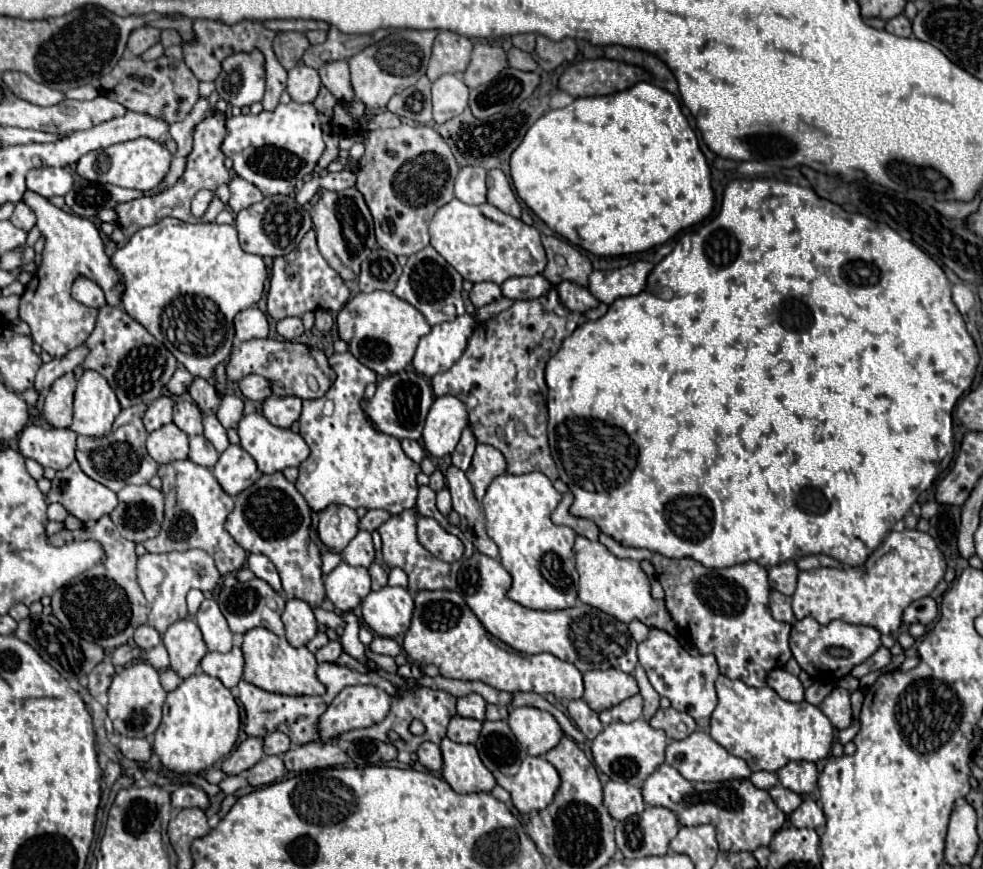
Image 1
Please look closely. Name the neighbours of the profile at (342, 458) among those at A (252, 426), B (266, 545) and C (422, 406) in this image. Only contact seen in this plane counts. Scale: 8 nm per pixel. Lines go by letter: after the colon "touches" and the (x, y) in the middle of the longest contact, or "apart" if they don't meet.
A: touches (306, 445)
B: touches (304, 498)
C: touches (378, 428)

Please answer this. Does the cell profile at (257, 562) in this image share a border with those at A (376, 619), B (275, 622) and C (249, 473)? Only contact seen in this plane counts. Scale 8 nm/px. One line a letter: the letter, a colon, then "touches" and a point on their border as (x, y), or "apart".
A: apart
B: touches (269, 584)
C: apart

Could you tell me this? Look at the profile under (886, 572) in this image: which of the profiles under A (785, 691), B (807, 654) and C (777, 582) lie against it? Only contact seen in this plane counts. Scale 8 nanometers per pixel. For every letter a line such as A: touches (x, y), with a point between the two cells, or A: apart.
A: apart
B: touches (842, 621)
C: touches (796, 583)

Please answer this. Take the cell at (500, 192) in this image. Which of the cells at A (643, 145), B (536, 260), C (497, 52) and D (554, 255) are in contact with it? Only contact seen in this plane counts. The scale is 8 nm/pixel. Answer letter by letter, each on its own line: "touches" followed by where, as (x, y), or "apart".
A: touches (517, 196)
B: touches (503, 211)
C: apart
D: apart

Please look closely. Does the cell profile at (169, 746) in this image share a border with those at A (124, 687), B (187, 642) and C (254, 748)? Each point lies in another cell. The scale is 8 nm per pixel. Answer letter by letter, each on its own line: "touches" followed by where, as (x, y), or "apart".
A: touches (161, 715)
B: touches (190, 675)
C: touches (227, 755)

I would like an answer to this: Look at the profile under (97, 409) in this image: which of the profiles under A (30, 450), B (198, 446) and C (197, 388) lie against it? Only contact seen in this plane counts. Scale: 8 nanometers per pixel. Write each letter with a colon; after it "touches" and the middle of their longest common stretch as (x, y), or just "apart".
A: touches (73, 431)
B: apart
C: apart

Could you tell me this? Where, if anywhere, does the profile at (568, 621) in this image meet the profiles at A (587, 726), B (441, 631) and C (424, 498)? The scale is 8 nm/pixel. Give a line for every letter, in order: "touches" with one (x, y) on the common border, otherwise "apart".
A: apart
B: touches (505, 644)
C: touches (457, 573)

